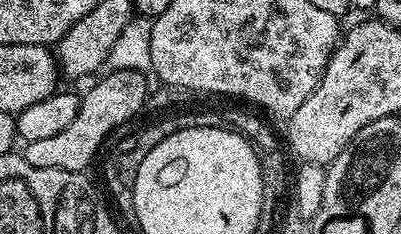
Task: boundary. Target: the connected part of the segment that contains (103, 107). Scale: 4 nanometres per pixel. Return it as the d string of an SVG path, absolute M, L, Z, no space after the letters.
M109 71L102 74L97 81L98 83L89 92L81 95L81 112L77 114L75 121L71 121L71 125L67 125L67 129L63 129L63 133L47 137L43 141L24 144L23 154L31 165L36 165L38 169L84 172L89 169L85 167L92 165L97 150L105 143L105 138L116 127L123 126L128 119L142 114L147 94L144 75L138 71Z

